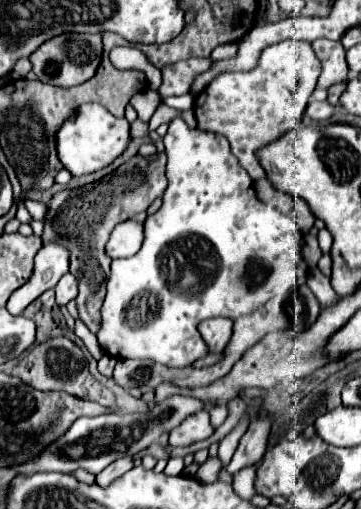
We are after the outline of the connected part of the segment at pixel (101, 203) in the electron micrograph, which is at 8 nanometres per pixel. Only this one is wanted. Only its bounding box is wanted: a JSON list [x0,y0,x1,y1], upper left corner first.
[43,152,169,332]

